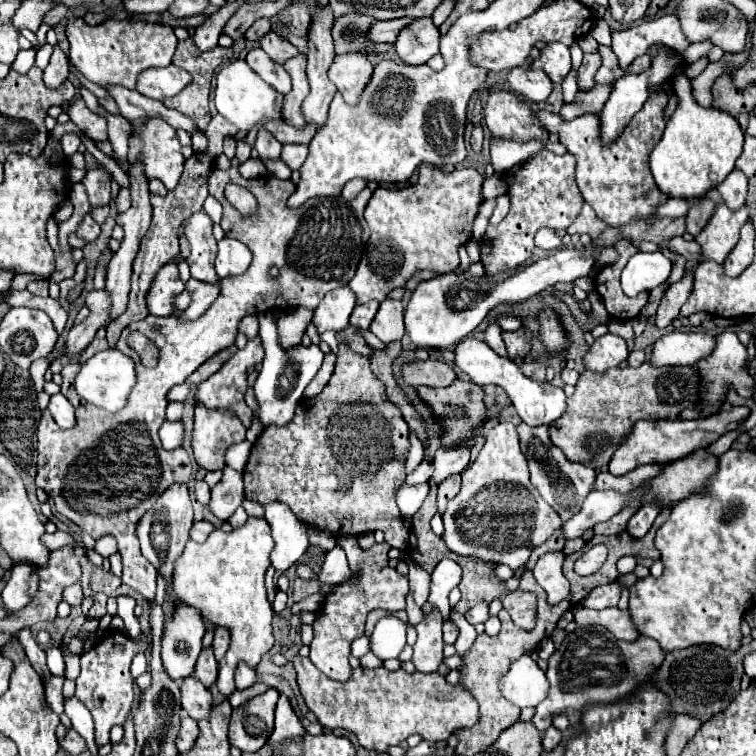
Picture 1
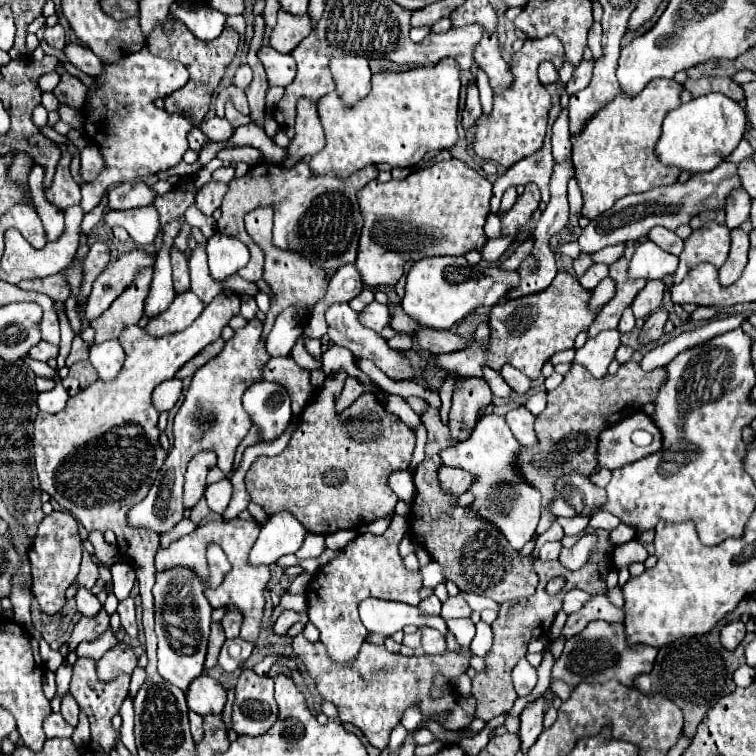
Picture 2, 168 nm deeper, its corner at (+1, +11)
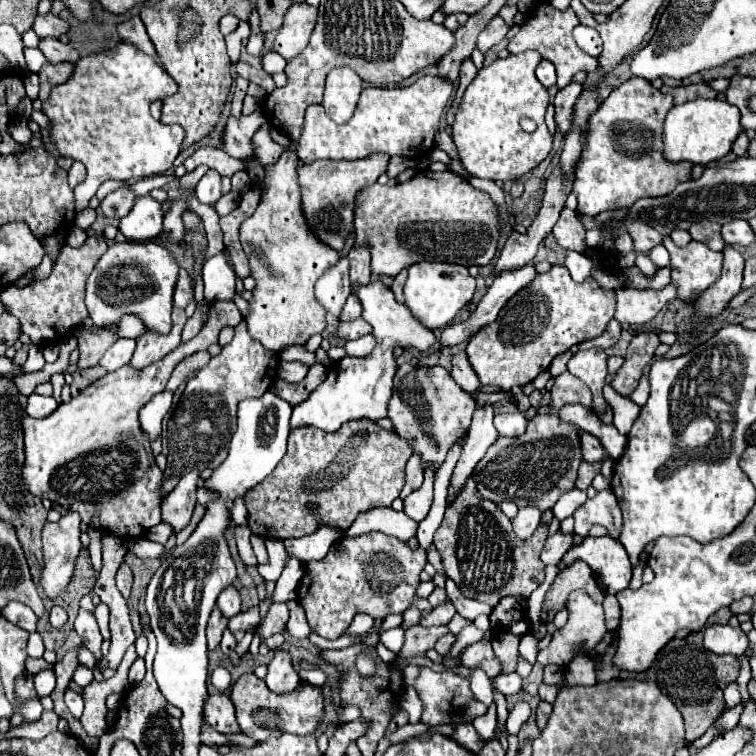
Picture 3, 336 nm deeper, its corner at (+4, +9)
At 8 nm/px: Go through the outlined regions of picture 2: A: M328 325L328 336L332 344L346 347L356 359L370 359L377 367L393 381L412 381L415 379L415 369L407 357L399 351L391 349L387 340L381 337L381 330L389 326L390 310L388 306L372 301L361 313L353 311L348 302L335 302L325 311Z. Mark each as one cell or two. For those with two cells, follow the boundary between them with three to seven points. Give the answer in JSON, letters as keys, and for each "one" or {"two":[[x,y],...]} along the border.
{"A":{"two":[[358,314],[357,318],[364,326],[371,328],[379,334]]}}

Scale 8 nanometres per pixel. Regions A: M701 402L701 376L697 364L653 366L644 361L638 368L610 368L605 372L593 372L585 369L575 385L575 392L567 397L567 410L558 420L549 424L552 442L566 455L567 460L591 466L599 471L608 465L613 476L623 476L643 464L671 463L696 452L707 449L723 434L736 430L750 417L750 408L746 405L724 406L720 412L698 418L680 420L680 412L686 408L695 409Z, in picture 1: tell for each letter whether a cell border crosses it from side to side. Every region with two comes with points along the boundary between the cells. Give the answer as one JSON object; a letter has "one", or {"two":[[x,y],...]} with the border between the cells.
{"A":{"two":[[679,420],[663,418],[640,420],[613,452],[608,464]]}}

